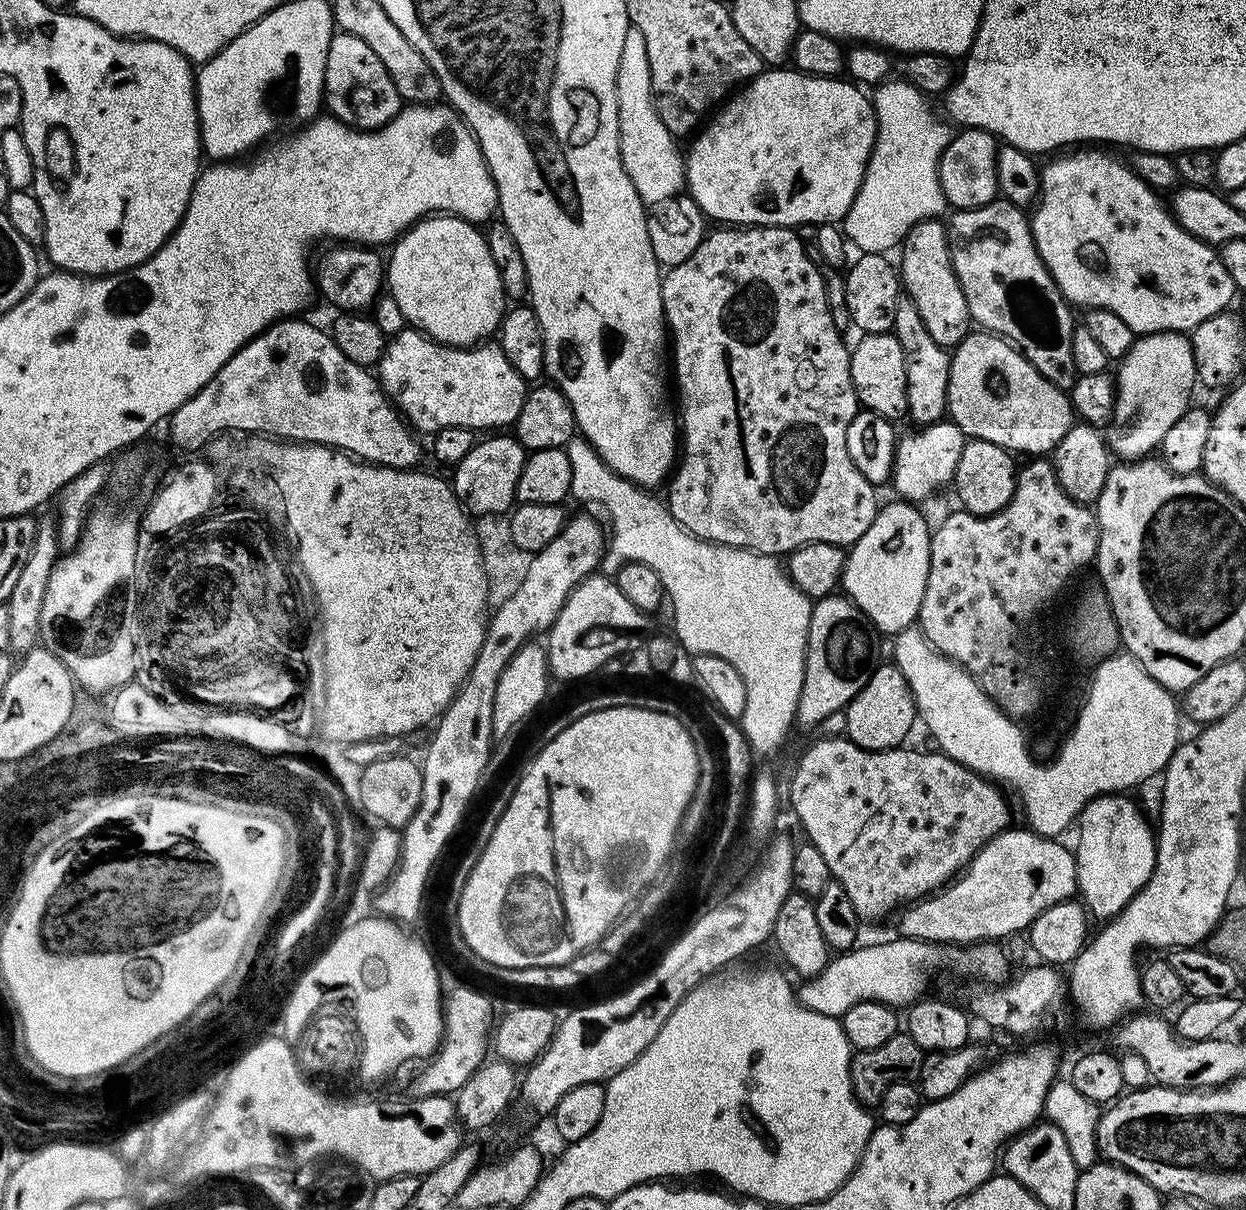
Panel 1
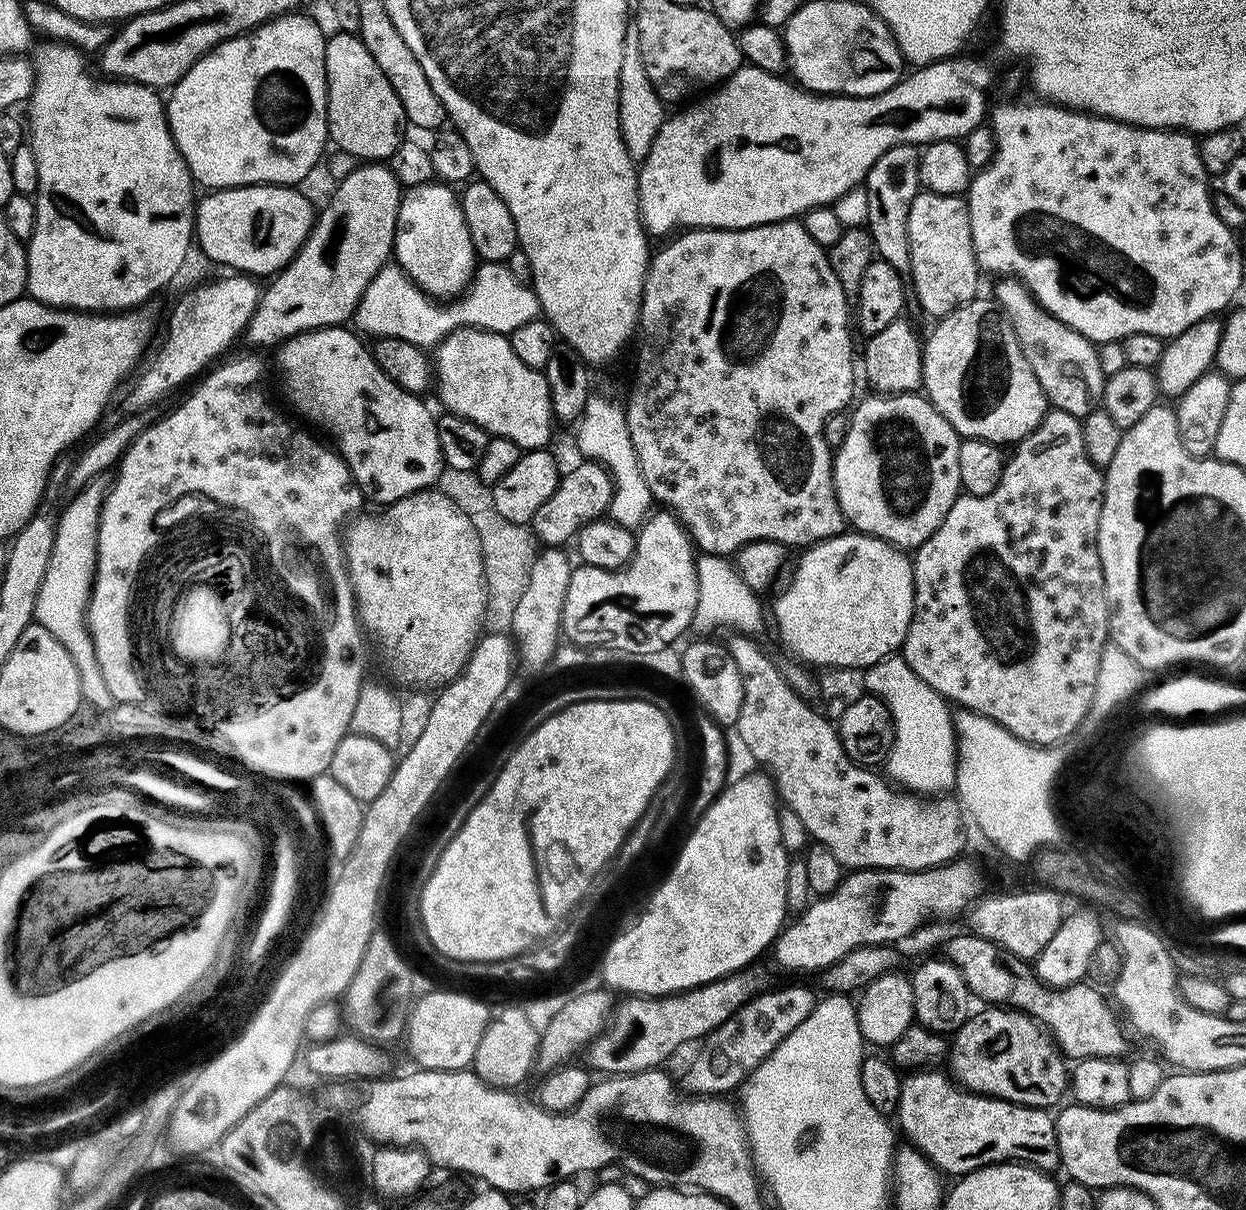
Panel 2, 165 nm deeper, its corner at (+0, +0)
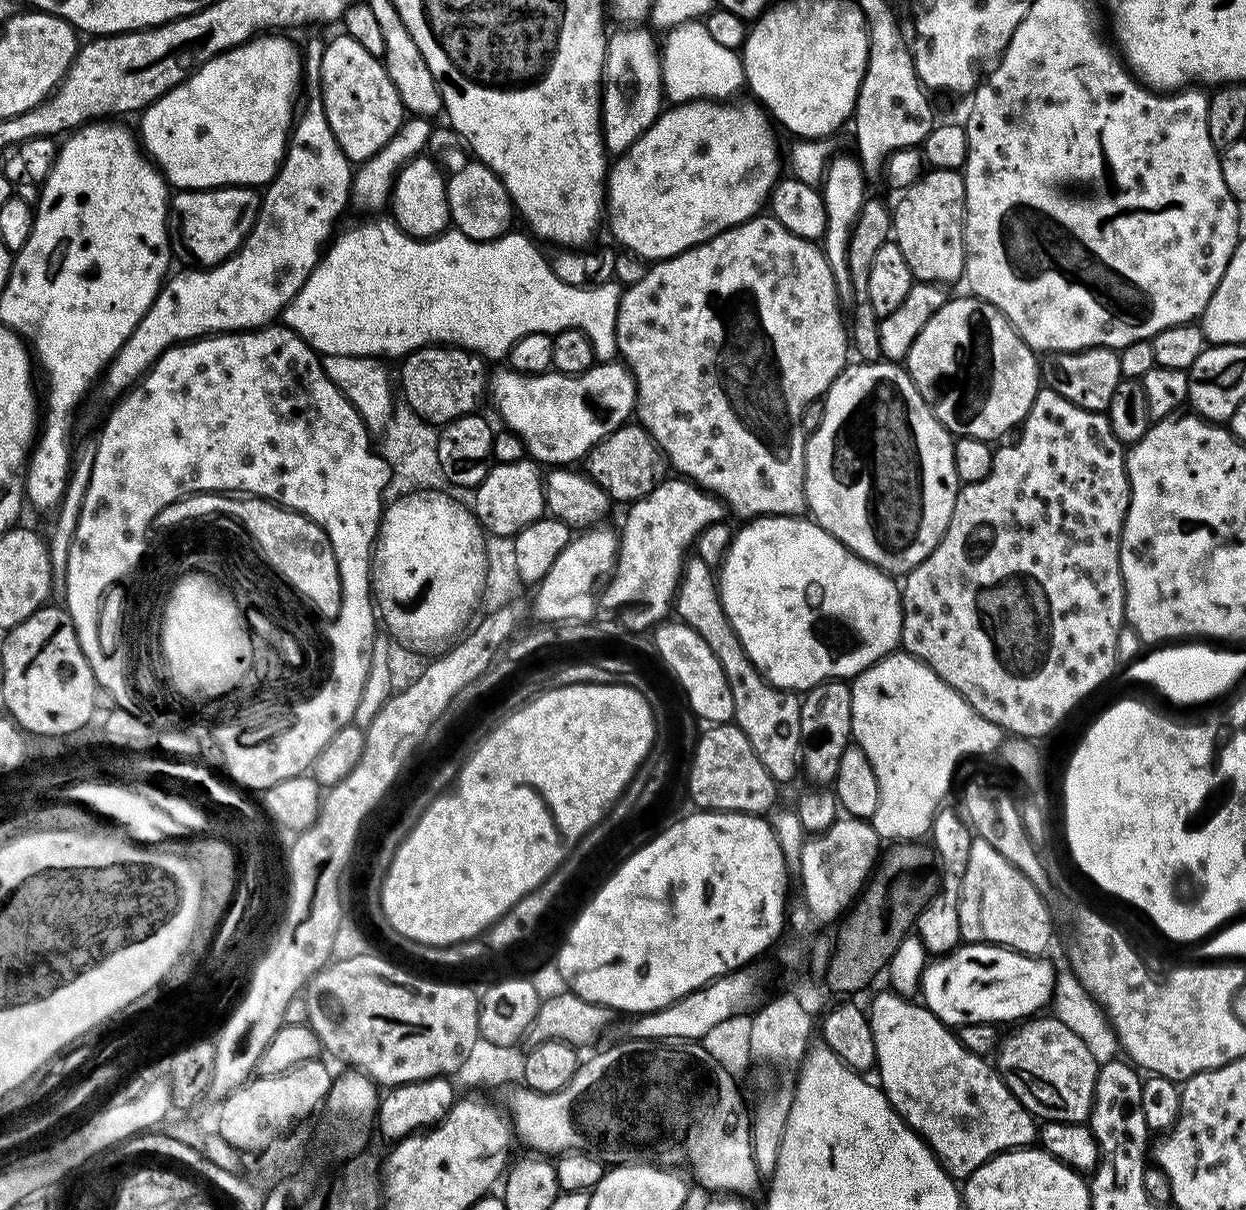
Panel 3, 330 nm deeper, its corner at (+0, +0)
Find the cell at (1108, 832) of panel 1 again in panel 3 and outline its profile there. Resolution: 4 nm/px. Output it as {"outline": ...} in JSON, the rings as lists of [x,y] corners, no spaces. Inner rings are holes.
{"outline":[[[963,943],[941,957],[931,959],[924,968],[922,1003],[936,1013],[948,1027],[959,1028],[968,1024],[994,1024],[1020,1022],[1037,1015],[1051,1003],[1056,985],[1055,970],[1045,957],[1029,956],[1005,946],[990,943]],[[968,976],[968,984],[960,984]]]}

